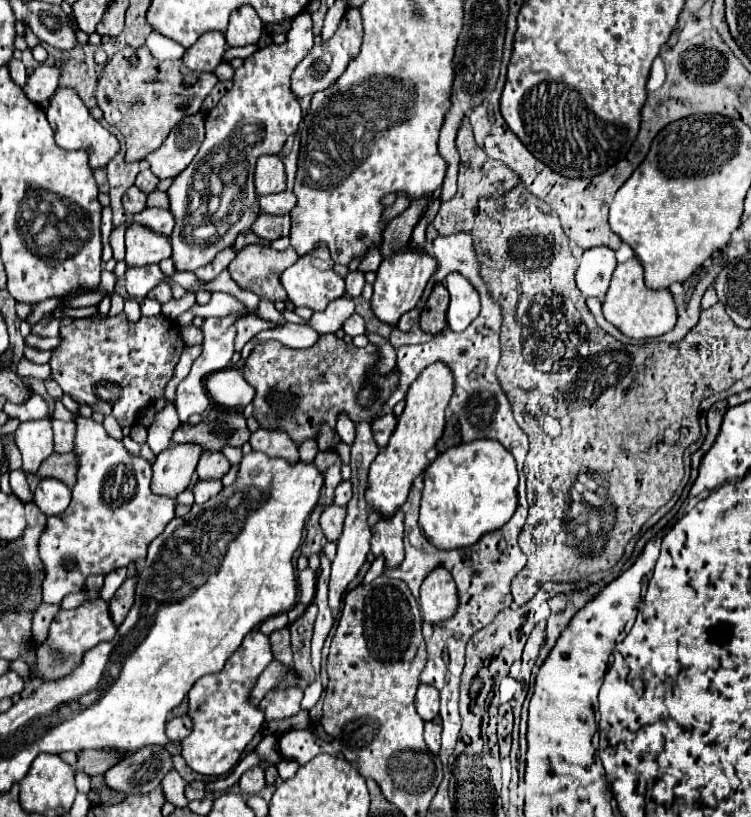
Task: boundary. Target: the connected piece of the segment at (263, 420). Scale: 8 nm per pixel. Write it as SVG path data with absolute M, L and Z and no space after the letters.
M322 334L308 350L290 350L276 340L258 342L244 362L244 378L256 390L254 418L262 428L284 430L296 444L306 438L316 438L320 422L334 426L342 412L348 412L354 422L358 422L358 416L370 416L372 420L380 414L386 398L394 390L392 384L398 382L398 376L394 370L394 376L390 376L390 380L386 380L386 388L382 388L382 396L378 396L378 404L374 404L370 412L360 412L362 408L358 408L354 392L358 392L358 384L362 384L362 376L366 374L366 368L370 368L370 360L374 360L372 344L366 348L354 348L334 334Z

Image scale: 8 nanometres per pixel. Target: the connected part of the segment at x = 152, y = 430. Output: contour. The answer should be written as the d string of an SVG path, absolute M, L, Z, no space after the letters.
M168 404L156 412L156 418L152 422L152 426L148 428L148 446L152 448L154 454L160 454L162 450L170 448L170 438L174 428L180 426L180 418L176 414L174 404Z

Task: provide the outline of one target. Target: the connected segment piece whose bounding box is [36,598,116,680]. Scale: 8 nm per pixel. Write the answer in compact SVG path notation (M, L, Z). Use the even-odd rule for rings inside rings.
M100 598L86 600L84 604L80 604L74 610L58 612L50 624L50 634L48 634L46 642L36 646L36 654L40 656L40 660L36 660L36 676L44 678L44 680L58 680L58 678L70 674L74 670L74 666L82 662L82 656L86 650L94 648L96 644L100 644L104 640L112 640L114 634L116 634L116 626L110 620L106 602Z

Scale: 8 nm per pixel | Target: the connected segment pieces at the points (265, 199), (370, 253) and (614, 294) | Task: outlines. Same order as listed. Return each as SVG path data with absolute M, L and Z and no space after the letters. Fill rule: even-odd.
M286 190L280 194L262 196L258 202L260 202L260 210L266 214L288 214L296 206L296 196L294 192Z
M373 246L367 251L365 258L358 267L358 270L364 273L367 273L369 271L377 272L382 260L383 257L380 252L380 249Z
M630 258L624 264L618 264L602 306L604 306L604 318L610 324L614 324L624 336L634 340L662 336L676 326L676 306L672 294L668 290L646 288L642 276L642 264L638 262L638 258Z

